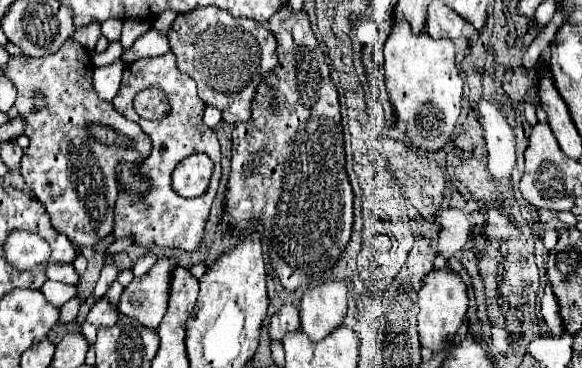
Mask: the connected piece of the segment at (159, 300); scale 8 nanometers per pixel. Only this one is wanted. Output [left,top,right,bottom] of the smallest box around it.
[118,258,174,328]

